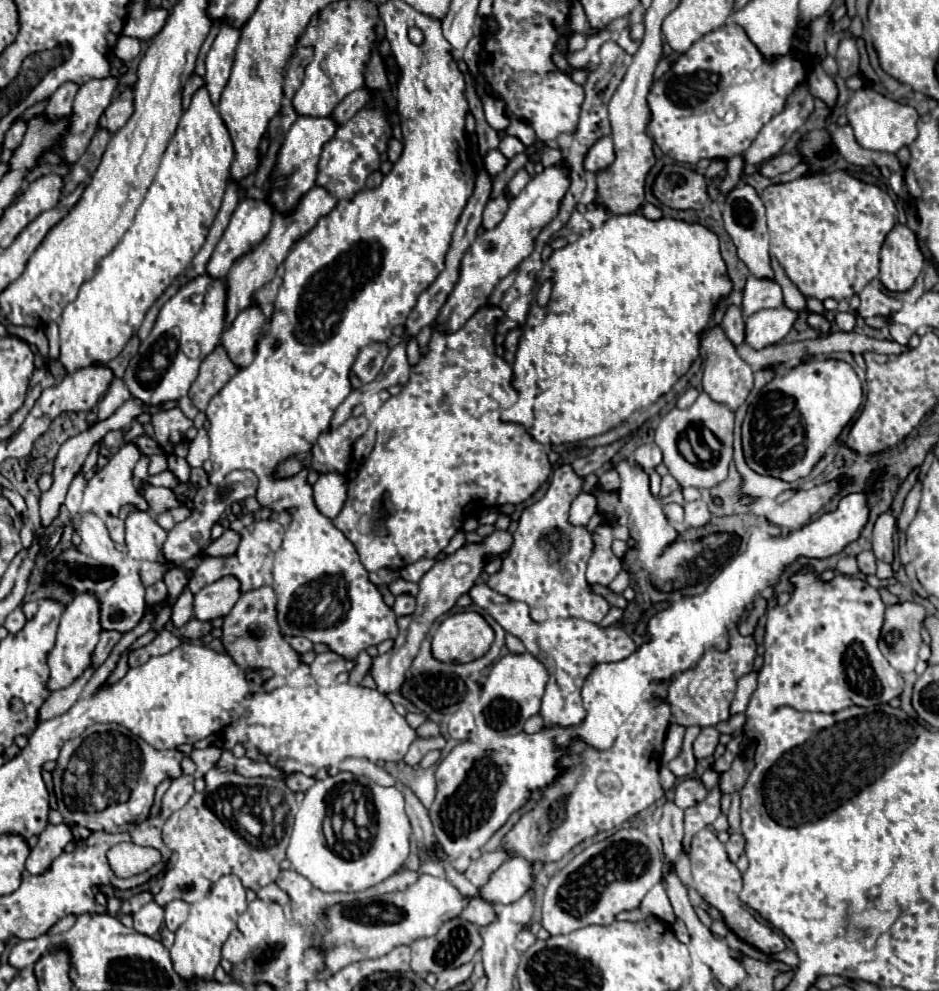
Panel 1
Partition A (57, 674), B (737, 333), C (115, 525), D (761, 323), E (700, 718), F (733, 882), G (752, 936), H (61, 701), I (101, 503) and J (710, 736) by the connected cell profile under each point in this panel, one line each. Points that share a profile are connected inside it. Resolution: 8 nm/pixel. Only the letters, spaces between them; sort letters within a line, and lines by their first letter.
A
B
C
D
E
F G
H
I
J

